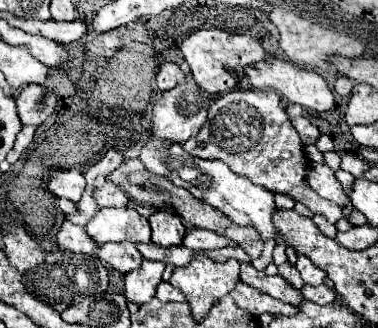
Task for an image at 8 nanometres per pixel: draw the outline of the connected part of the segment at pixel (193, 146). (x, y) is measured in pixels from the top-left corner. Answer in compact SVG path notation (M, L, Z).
M233 89L227 95L221 95L213 101L211 117L205 121L205 127L201 127L197 137L185 141L183 149L201 159L219 159L227 163L233 173L251 179L255 185L267 187L271 193L289 195L315 215L323 215L329 223L337 223L343 217L341 207L319 197L307 185L305 169L309 161L303 153L303 143L289 123L281 97L273 91Z

